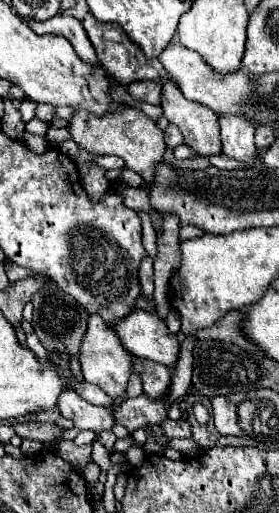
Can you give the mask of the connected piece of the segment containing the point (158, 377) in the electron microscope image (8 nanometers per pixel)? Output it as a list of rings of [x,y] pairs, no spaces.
[[[133,359],[135,369],[141,373],[143,379],[143,393],[151,399],[151,401],[161,401],[167,397],[169,393],[169,385],[171,385],[171,373],[165,365],[153,363],[153,361],[143,361],[143,359]]]

